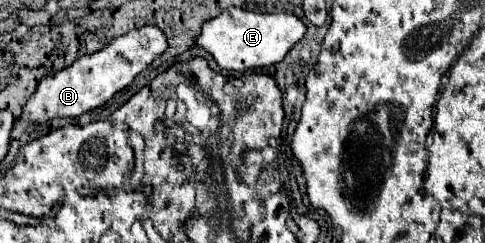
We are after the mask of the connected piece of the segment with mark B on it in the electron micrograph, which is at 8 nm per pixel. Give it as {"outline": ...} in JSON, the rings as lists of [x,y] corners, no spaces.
{"outline":[[[141,27],[133,33],[113,39],[105,49],[79,57],[73,65],[47,75],[39,81],[33,97],[23,107],[23,113],[17,121],[25,123],[45,123],[55,117],[81,117],[83,113],[107,103],[117,91],[125,89],[147,65],[151,65],[167,49],[167,39],[157,27]]]}

